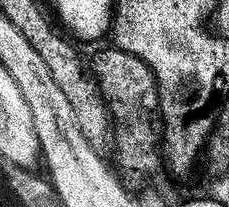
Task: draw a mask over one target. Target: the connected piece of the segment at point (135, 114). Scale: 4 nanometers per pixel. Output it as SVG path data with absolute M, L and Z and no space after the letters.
M108 46L93 60L91 76L104 96L108 111L115 121L112 129L112 143L117 148L117 164L122 168L119 176L130 189L140 189L148 176L163 168L163 148L153 141L154 113L160 109L161 99L157 93L157 79L153 71L135 54L127 54L122 48Z

